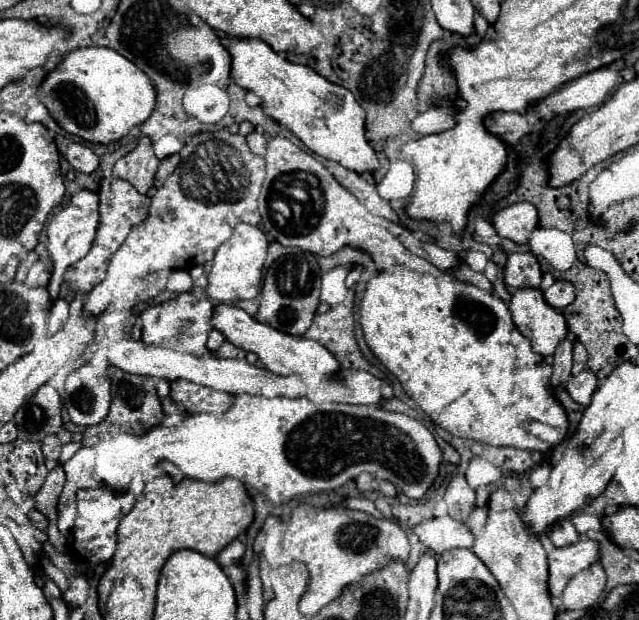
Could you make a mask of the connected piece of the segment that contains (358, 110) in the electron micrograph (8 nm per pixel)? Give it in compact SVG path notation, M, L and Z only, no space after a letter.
M223 41L233 57L233 79L243 89L257 93L263 99L263 109L275 121L283 123L293 135L315 155L331 159L359 175L375 173L381 161L373 145L365 137L365 111L353 93L341 85L329 83L305 65L289 63L279 57L265 41Z

